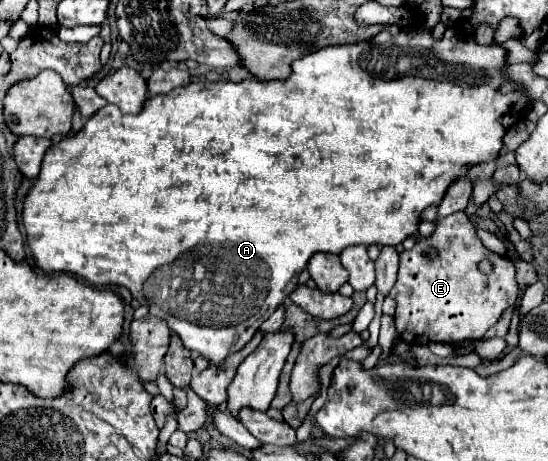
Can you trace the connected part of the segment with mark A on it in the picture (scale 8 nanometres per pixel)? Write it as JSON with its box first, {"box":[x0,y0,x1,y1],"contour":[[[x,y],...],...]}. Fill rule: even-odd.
{"box":[22,27,528,363],"contour":[[[448,27],[440,41],[436,41],[426,29],[402,31],[396,37],[382,29],[370,41],[330,45],[308,53],[306,57],[292,63],[290,79],[284,81],[258,81],[252,77],[240,83],[196,81],[188,87],[172,89],[166,95],[150,97],[142,113],[138,115],[124,115],[114,105],[106,105],[88,119],[80,133],[76,133],[74,137],[64,137],[48,149],[42,161],[42,171],[24,201],[26,217],[22,213],[22,219],[26,223],[28,245],[36,257],[36,265],[44,273],[72,273],[92,285],[114,283],[130,289],[132,297],[138,299],[142,305],[148,305],[152,315],[168,321],[168,327],[178,333],[184,347],[188,347],[190,351],[198,351],[210,363],[222,363],[224,357],[240,351],[254,337],[268,313],[282,305],[284,295],[280,293],[288,287],[294,275],[300,275],[300,271],[308,265],[314,253],[340,255],[346,247],[360,243],[366,247],[396,247],[404,243],[408,237],[414,237],[418,233],[422,211],[432,205],[438,207],[448,187],[454,181],[466,177],[468,167],[488,163],[498,157],[504,145],[502,137],[522,119],[522,109],[526,113],[528,104],[526,93],[520,89],[512,93],[500,93],[500,85],[506,83],[506,77],[502,75],[502,69],[506,69],[506,65],[508,57],[504,47],[482,47],[474,41],[474,37],[464,35],[456,27]],[[512,111],[518,113],[518,117],[506,119]],[[184,261],[200,261],[196,265],[200,277],[190,277],[188,281],[184,281]],[[176,279],[182,279],[180,287],[174,287]],[[216,315],[224,315],[226,327],[212,327],[212,323],[216,323]]]}

